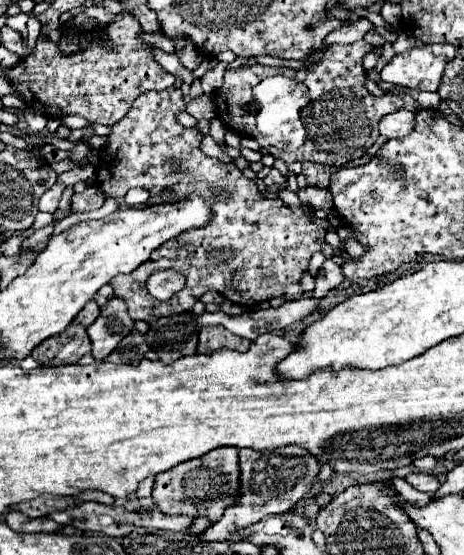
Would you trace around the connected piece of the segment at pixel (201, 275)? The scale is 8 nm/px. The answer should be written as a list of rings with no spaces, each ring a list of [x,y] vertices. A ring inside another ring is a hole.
[[[177,88],[141,94],[125,118],[113,124],[111,132],[105,136],[107,142],[101,148],[103,162],[97,164],[95,184],[107,200],[113,198],[123,202],[123,196],[133,186],[149,190],[149,200],[153,200],[159,198],[161,182],[167,186],[167,180],[177,180],[173,184],[173,202],[183,202],[189,194],[201,194],[201,198],[213,206],[213,218],[209,220],[209,226],[187,230],[185,234],[165,242],[165,246],[155,250],[153,258],[149,258],[145,266],[133,270],[133,274],[119,274],[113,278],[111,286],[115,290],[115,298],[121,298],[127,304],[133,320],[145,320],[147,324],[163,316],[189,312],[191,306],[209,290],[215,290],[241,306],[253,306],[275,296],[283,296],[287,300],[301,298],[301,274],[307,270],[309,258],[319,250],[325,230],[307,216],[305,208],[289,208],[281,198],[263,198],[257,184],[245,178],[235,164],[223,164],[217,158],[205,156],[199,148],[203,140],[199,128],[185,128],[175,118],[183,110],[183,94]],[[177,160],[181,168],[173,174],[171,164]],[[209,186],[221,188],[227,196],[215,196]],[[155,268],[175,268],[181,272],[187,278],[187,292],[177,292],[165,302],[153,298],[145,288],[145,280],[155,272]]]

